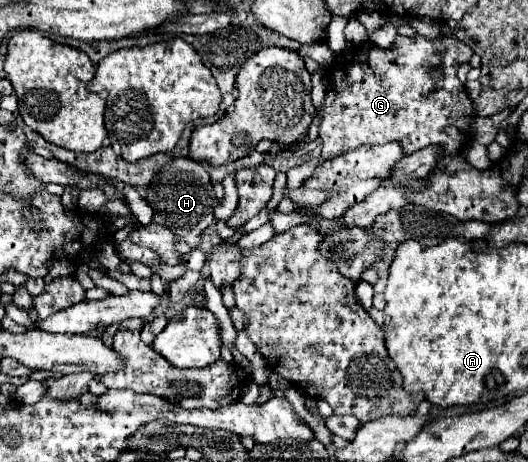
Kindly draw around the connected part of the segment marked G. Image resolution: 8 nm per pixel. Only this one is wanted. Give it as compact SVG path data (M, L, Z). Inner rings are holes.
M397 35L391 47L367 47L357 51L351 63L348 54L337 56L332 67L340 70L345 62L345 80L327 81L325 87L319 123L319 139L323 143L321 157L329 159L361 145L389 141L401 143L405 155L429 145L439 145L441 157L461 153L469 141L469 127L475 113L473 101L457 79L457 67L469 61L471 55L469 45L455 37L431 41L421 35ZM431 69L441 69L443 79L435 83L429 75Z

